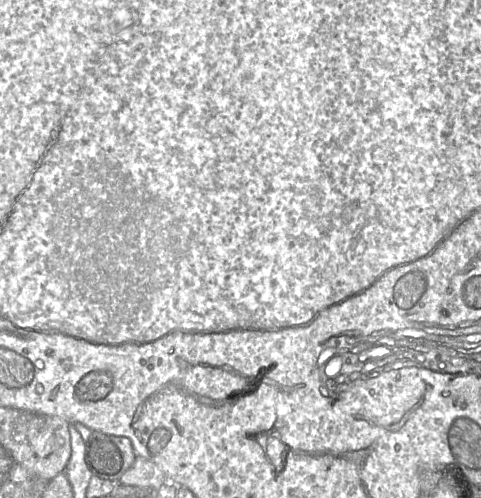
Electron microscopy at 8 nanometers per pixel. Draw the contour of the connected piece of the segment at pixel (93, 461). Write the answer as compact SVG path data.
M93 431L85 441L85 461L93 475L114 482L134 464L136 454L128 437Z

